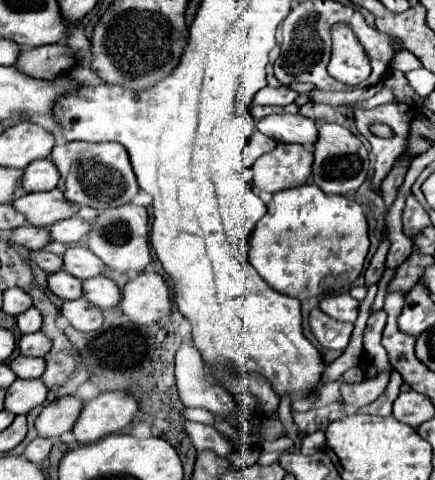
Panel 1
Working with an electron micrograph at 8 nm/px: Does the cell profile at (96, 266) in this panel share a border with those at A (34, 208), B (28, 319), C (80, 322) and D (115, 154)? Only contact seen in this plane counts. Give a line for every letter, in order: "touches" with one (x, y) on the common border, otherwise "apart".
A: apart
B: apart
C: apart
D: apart

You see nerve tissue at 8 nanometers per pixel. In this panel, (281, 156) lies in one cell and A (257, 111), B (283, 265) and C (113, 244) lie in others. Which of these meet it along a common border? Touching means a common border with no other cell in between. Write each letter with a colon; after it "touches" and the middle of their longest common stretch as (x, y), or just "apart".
A: apart
B: touches (289, 187)
C: apart

